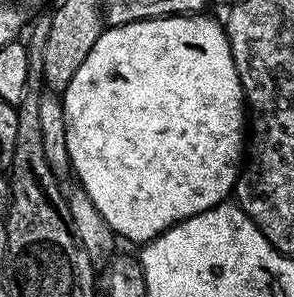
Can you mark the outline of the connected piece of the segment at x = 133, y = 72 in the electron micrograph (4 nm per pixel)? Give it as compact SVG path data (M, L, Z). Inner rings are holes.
M208 16L163 17L105 28L94 43L90 55L86 55L82 67L74 71L74 79L70 79L64 88L62 102L65 111L66 151L69 152L71 172L80 176L79 188L84 189L90 199L94 199L94 207L102 211L102 219L106 219L117 238L124 240L125 237L128 241L139 243L150 242L179 221L190 219L202 211L210 211L215 205L225 204L236 188L236 179L242 168L242 154L246 149L244 89L240 86L238 71L234 67L225 26Z

